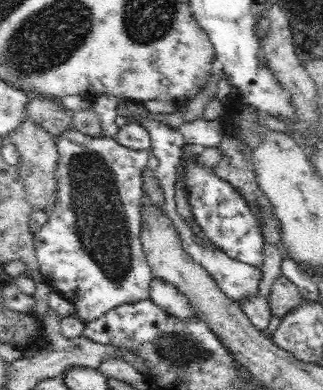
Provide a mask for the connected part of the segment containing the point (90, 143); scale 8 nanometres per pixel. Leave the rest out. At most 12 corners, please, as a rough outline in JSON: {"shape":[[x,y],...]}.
{"shape":[[54,137],[58,202],[44,285],[90,322],[150,300],[132,150]]}

